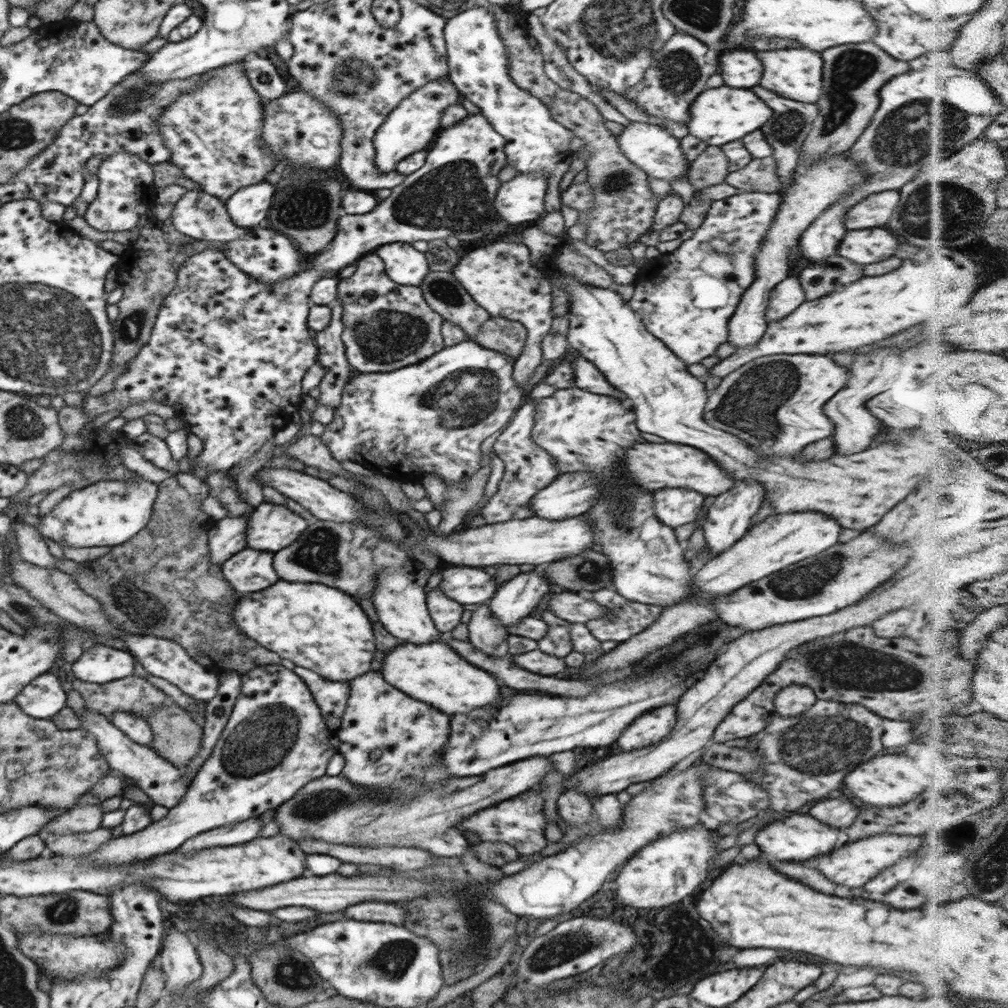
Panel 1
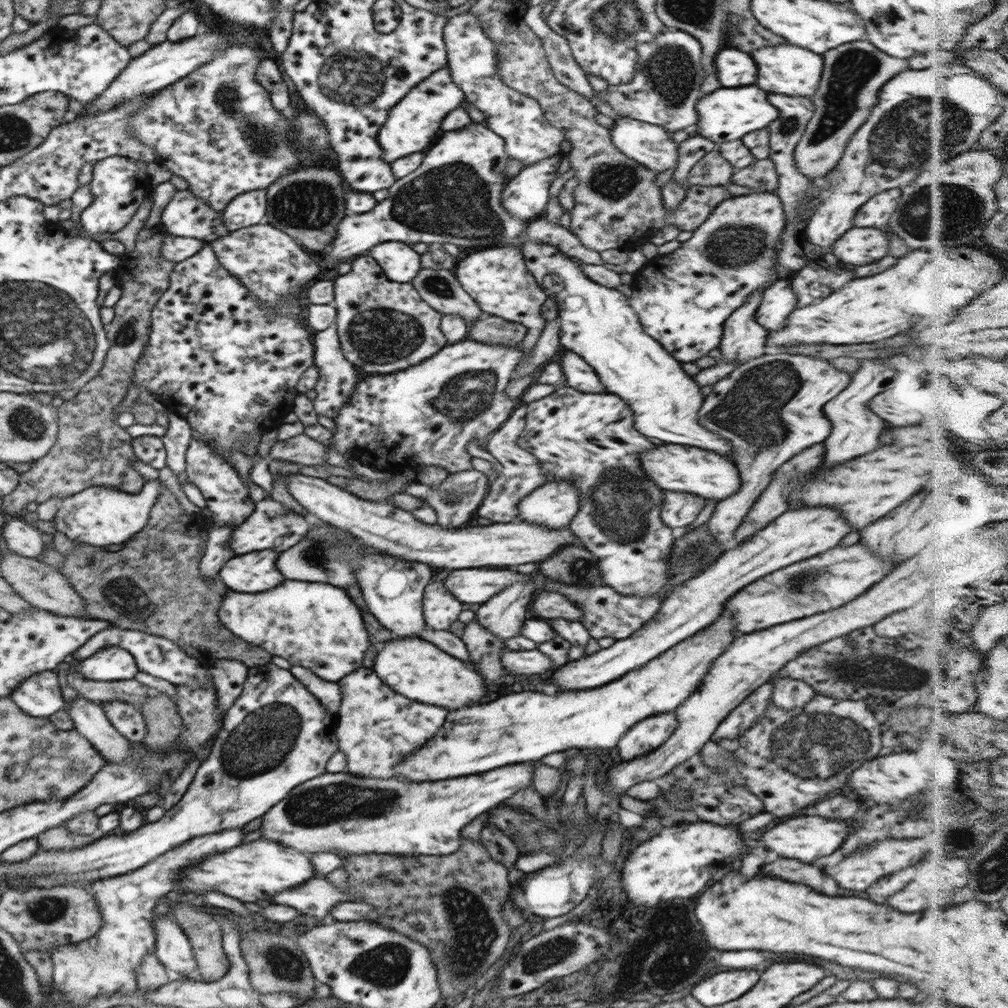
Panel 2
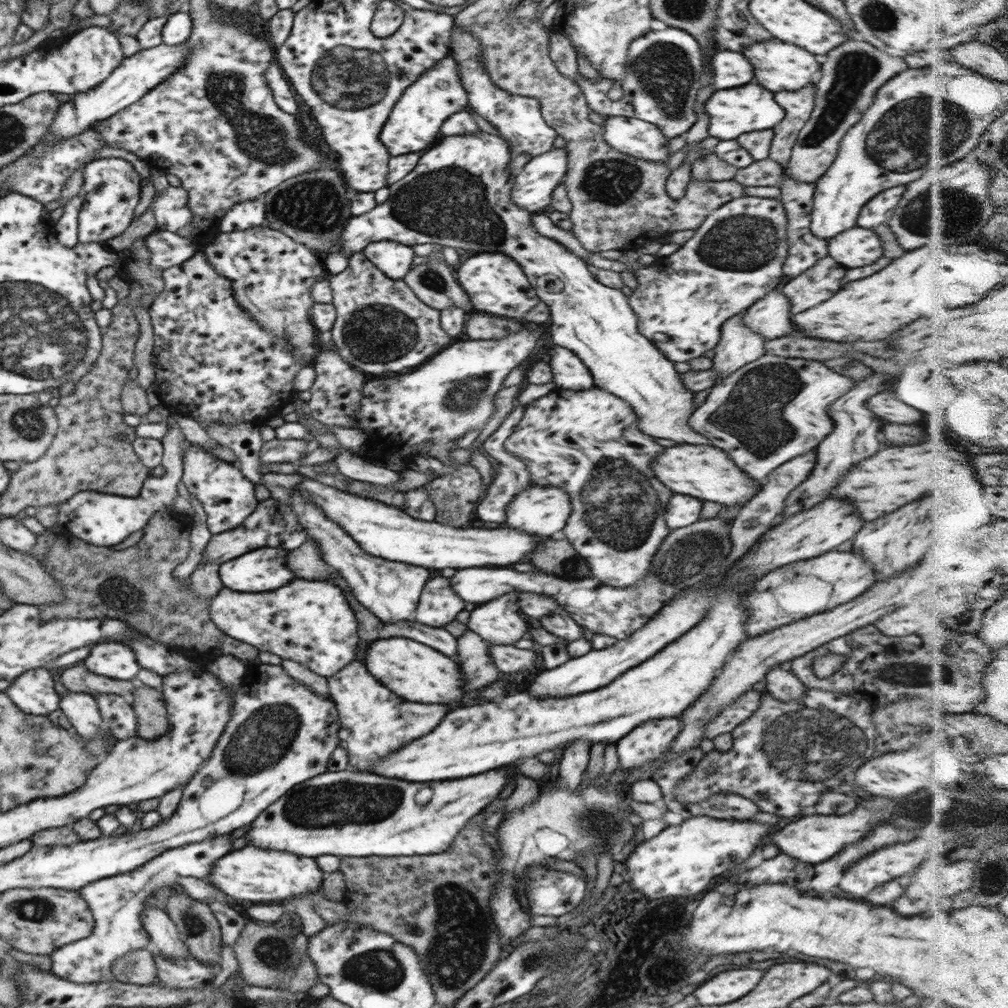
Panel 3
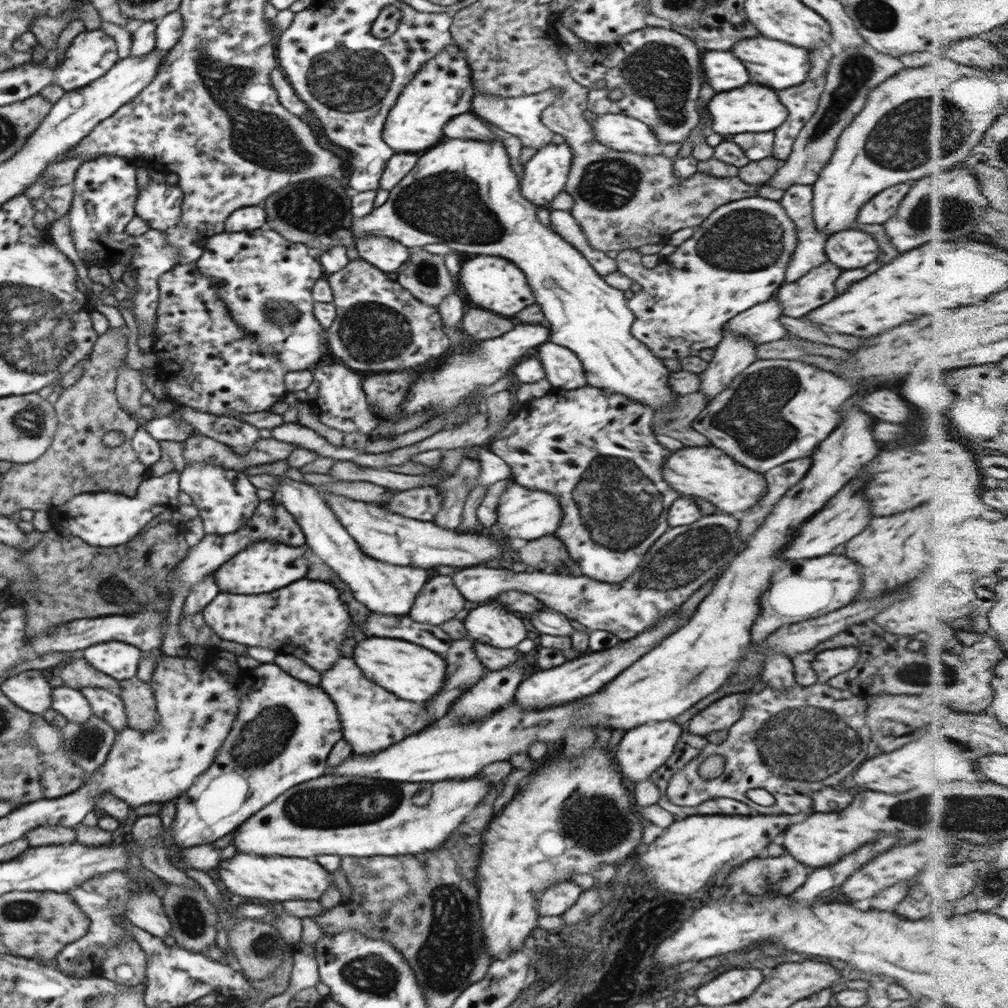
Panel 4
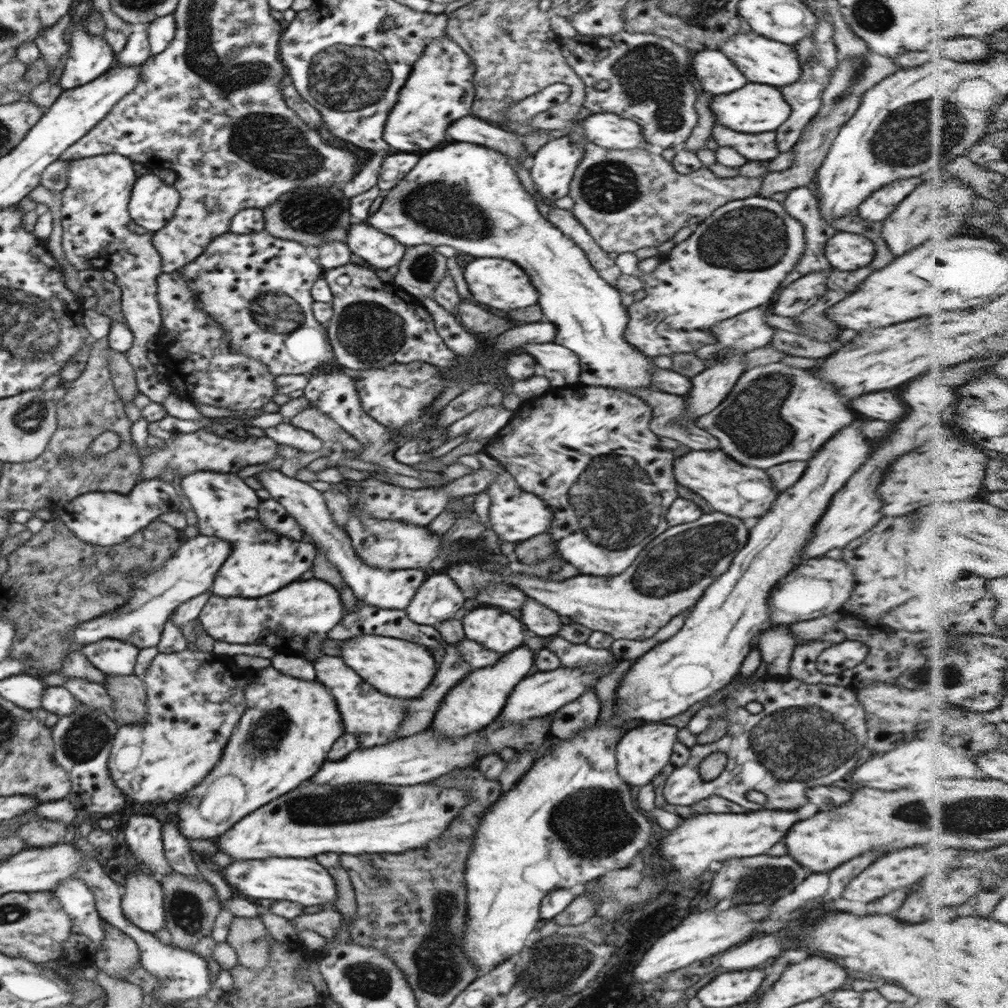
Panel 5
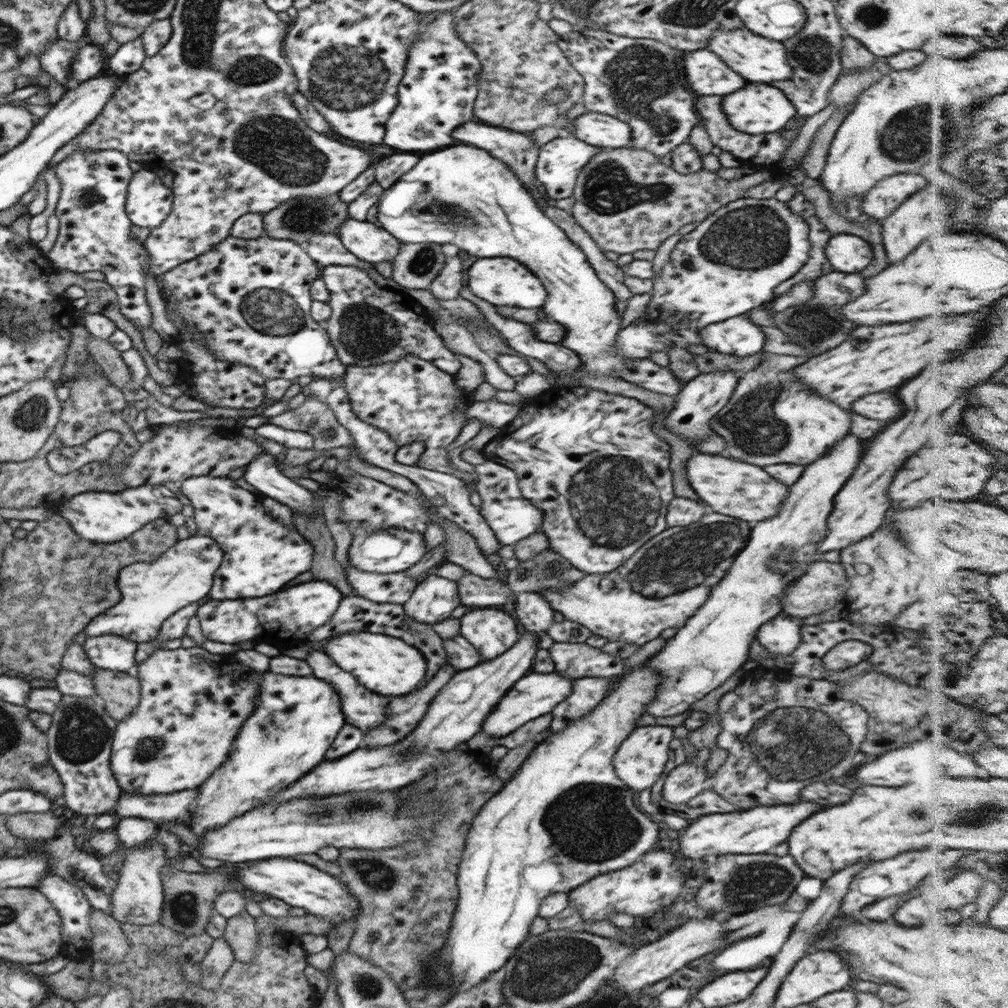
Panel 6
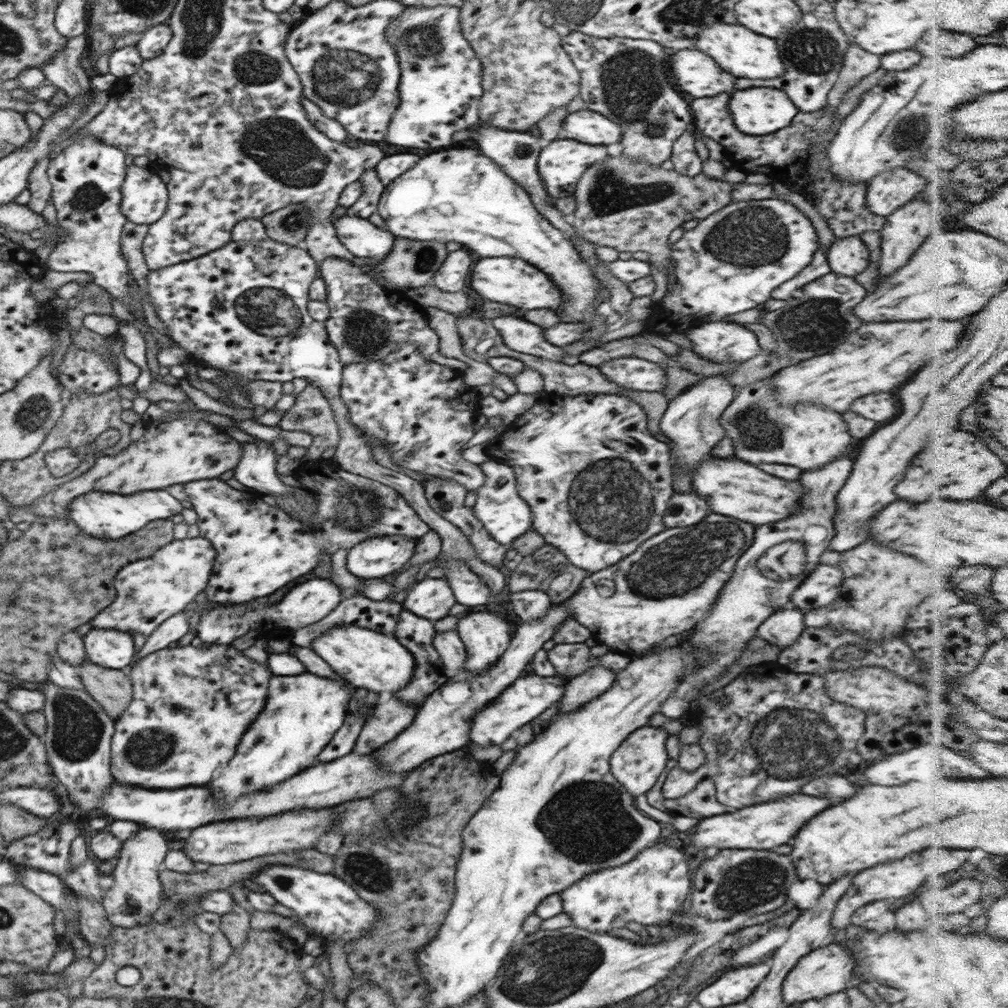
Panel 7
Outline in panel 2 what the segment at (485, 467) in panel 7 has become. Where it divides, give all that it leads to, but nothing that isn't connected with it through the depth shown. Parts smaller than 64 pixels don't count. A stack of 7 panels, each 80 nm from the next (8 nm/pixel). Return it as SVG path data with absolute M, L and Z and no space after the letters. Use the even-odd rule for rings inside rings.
M569 480L548 481L527 494L517 504L516 520L530 524L542 524L546 528L562 528L569 524L573 516L579 511L579 492L575 484Z

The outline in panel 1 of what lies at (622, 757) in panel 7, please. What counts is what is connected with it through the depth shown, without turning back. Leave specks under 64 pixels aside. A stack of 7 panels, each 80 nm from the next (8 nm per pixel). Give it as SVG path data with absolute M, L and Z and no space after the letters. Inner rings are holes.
M668 704L656 710L642 714L642 718L634 720L632 726L627 726L618 738L621 752L638 750L660 742L666 734L670 734L677 721L677 705Z

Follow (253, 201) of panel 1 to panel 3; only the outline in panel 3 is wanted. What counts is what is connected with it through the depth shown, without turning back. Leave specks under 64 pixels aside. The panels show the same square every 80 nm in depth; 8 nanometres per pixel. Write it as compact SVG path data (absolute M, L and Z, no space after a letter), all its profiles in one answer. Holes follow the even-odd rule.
M260 196L254 200L245 200L232 206L220 219L219 229L222 233L248 230L265 224L265 218L266 206L264 206L263 196Z

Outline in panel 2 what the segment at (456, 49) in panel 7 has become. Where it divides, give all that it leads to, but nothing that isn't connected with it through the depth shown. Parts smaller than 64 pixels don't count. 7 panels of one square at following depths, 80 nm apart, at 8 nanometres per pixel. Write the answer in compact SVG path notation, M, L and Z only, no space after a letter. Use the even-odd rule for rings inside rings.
M448 64L433 72L411 88L409 94L406 94L388 113L388 118L381 126L377 138L383 150L383 159L390 165L397 158L427 150L442 133L441 122L444 118L464 103L466 103L464 92L454 82Z

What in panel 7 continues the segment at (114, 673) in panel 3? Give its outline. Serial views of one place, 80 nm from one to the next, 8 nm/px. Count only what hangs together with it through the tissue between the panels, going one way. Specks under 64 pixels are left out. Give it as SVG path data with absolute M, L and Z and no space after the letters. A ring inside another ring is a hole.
M90 628L83 641L87 659L94 664L120 670L133 662L136 646L132 633Z

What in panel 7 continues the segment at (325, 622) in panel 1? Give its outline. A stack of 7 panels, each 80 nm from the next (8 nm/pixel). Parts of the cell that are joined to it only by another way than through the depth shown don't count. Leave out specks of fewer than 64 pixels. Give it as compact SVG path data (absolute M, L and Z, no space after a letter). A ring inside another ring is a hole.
M308 580L296 588L292 588L282 600L280 604L266 608L266 602L248 601L246 604L217 604L210 611L206 611L206 607L202 607L202 617L199 618L197 627L197 636L204 642L219 644L231 644L236 638L246 638L246 634L250 634L250 630L258 630L258 634L266 634L266 638L274 638L274 634L278 634L278 638L286 638L286 642L290 642L290 634L294 634L296 628L302 626L310 626L314 622L321 621L322 618L328 616L338 602L342 600L340 590L330 582L330 580Z

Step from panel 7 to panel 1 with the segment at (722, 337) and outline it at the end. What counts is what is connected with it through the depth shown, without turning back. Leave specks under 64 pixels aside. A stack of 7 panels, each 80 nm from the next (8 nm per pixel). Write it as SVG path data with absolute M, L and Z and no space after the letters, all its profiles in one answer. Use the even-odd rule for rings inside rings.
M785 278L770 291L766 321L772 323L782 320L786 314L794 312L804 302L804 292L798 278Z

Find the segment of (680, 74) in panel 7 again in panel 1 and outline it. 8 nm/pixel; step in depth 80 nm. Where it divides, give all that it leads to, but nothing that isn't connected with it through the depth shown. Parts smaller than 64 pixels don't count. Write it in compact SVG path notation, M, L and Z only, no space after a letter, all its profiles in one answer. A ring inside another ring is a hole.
M724 52L720 56L720 74L726 86L752 88L762 78L762 62L752 52Z

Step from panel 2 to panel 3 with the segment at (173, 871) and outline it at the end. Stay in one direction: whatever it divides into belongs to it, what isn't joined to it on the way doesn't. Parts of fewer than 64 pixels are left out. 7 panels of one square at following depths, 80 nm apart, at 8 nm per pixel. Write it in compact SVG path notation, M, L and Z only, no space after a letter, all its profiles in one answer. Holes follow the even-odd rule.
M225 834L214 839L207 839L206 841L182 846L173 850L168 850L159 856L156 856L153 860L146 862L146 864L134 869L132 872L118 873L113 876L98 879L91 882L89 885L79 888L78 894L86 901L87 907L92 911L94 915L94 930L90 933L90 936L77 940L75 943L67 944L56 949L51 954L52 968L51 971L60 978L69 980L75 983L101 983L108 981L120 981L111 973L111 966L117 958L125 957L125 954L133 953L138 949L150 949L151 938L146 933L146 929L142 927L142 910L144 905L148 904L152 900L152 894L156 890L160 890L163 886L177 887L180 877L194 877L198 879L204 879L208 870L212 868L212 864L218 861L218 858L222 858L224 854L228 854L228 850L232 850L232 835Z

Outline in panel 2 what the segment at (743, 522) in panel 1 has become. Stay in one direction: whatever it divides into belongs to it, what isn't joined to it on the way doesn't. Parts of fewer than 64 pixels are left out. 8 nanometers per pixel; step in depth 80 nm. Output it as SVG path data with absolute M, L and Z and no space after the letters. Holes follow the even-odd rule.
M765 352L763 356L743 363L714 385L697 412L697 423L702 429L728 441L742 480L742 490L718 501L712 517L705 524L718 542L731 544L737 526L750 512L758 496L771 481L772 472L780 464L830 436L832 424L824 416L822 408L848 384L850 374L836 370L826 360ZM776 376L782 376L780 384L774 382L778 380ZM790 384L798 384L798 388L790 390ZM778 386L782 386L782 390L776 392L774 388ZM786 392L788 396L784 400L782 396Z

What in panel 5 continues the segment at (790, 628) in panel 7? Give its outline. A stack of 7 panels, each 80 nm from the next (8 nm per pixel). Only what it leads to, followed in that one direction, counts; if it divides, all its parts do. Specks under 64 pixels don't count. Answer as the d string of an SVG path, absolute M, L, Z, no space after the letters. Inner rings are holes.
M785 625L766 628L759 636L757 644L762 660L770 664L766 677L790 679L789 662L797 640Z

